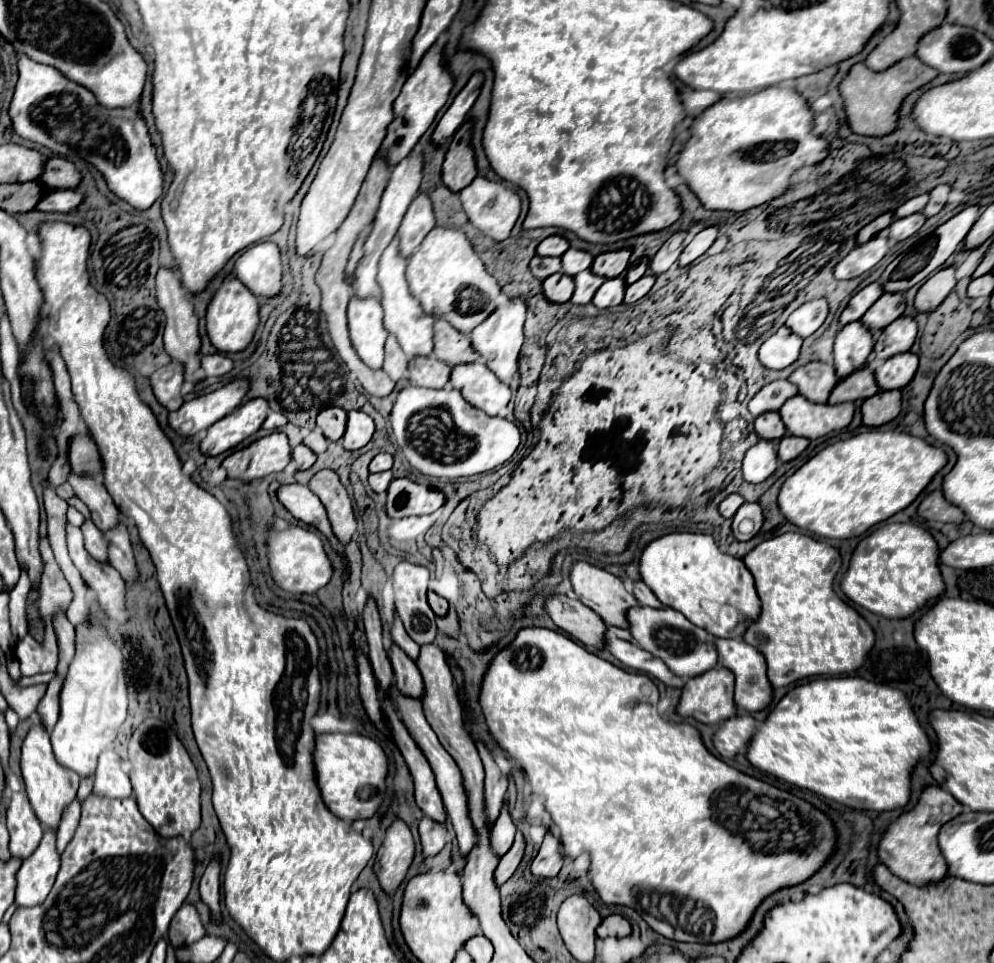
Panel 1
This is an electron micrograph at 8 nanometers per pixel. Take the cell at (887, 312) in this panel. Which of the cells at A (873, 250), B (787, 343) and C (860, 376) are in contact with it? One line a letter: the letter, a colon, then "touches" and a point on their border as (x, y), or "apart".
A: apart
B: apart
C: apart

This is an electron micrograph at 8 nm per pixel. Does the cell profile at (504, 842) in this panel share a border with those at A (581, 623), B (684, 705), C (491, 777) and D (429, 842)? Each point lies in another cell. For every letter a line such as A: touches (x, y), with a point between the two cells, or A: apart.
A: apart
B: apart
C: touches (499, 814)
D: apart

